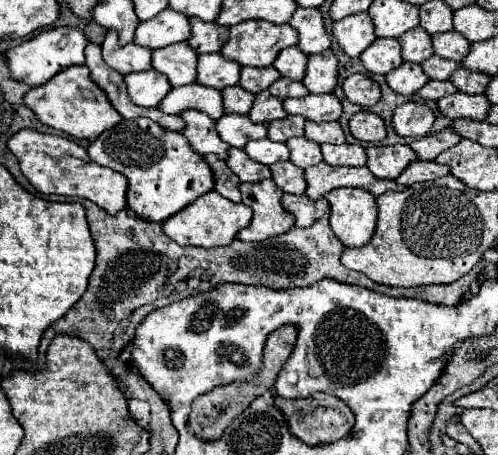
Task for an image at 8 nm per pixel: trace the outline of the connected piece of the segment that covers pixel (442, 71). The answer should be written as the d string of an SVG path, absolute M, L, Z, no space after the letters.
M431 55L429 59L425 59L425 61L421 63L421 67L423 67L423 71L425 71L425 75L427 75L429 79L447 81L449 75L459 67L459 63L447 61L447 59L439 57L439 55Z

